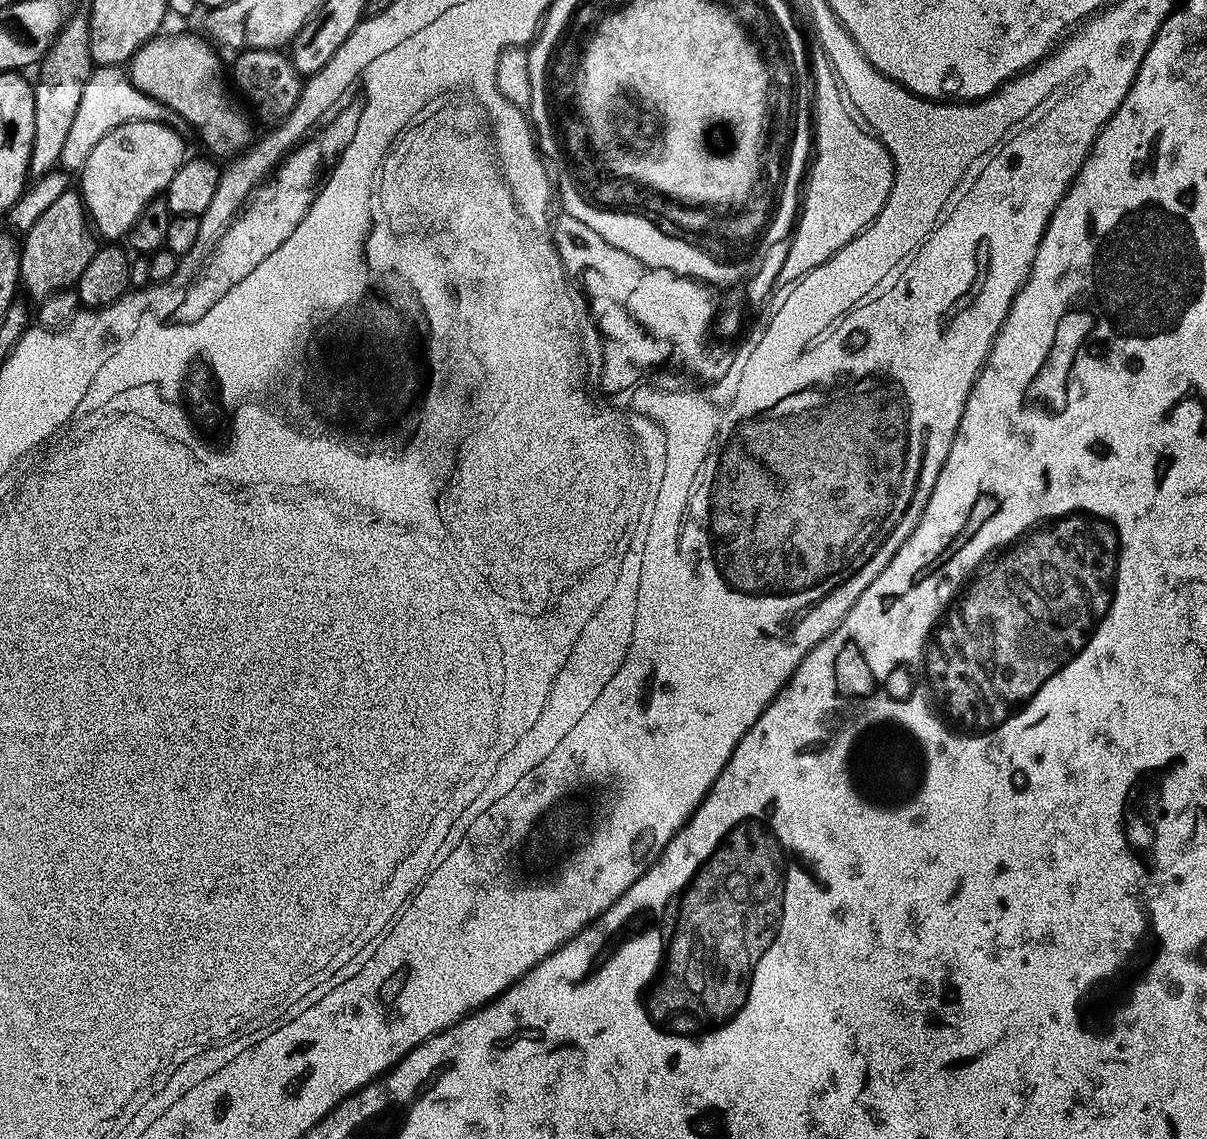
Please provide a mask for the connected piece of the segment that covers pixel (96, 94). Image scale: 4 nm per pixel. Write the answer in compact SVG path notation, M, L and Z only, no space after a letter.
M117 65L95 67L82 92L81 105L78 106L73 125L70 126L69 137L66 138L66 145L63 146L63 153L60 155L60 164L68 170L80 169L103 135L108 134L115 126L138 120L158 121L170 125L185 140L191 139L195 135L186 118L152 96L137 90L132 84L131 77L121 67Z

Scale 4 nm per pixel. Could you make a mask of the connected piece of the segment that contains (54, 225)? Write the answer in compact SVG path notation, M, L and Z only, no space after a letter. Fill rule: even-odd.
M69 190L55 199L28 232L23 233L20 250L20 284L33 301L71 289L86 270L98 247L97 237L90 227L88 212L79 191ZM24 240L24 244L23 244ZM35 299L35 300L34 300Z

